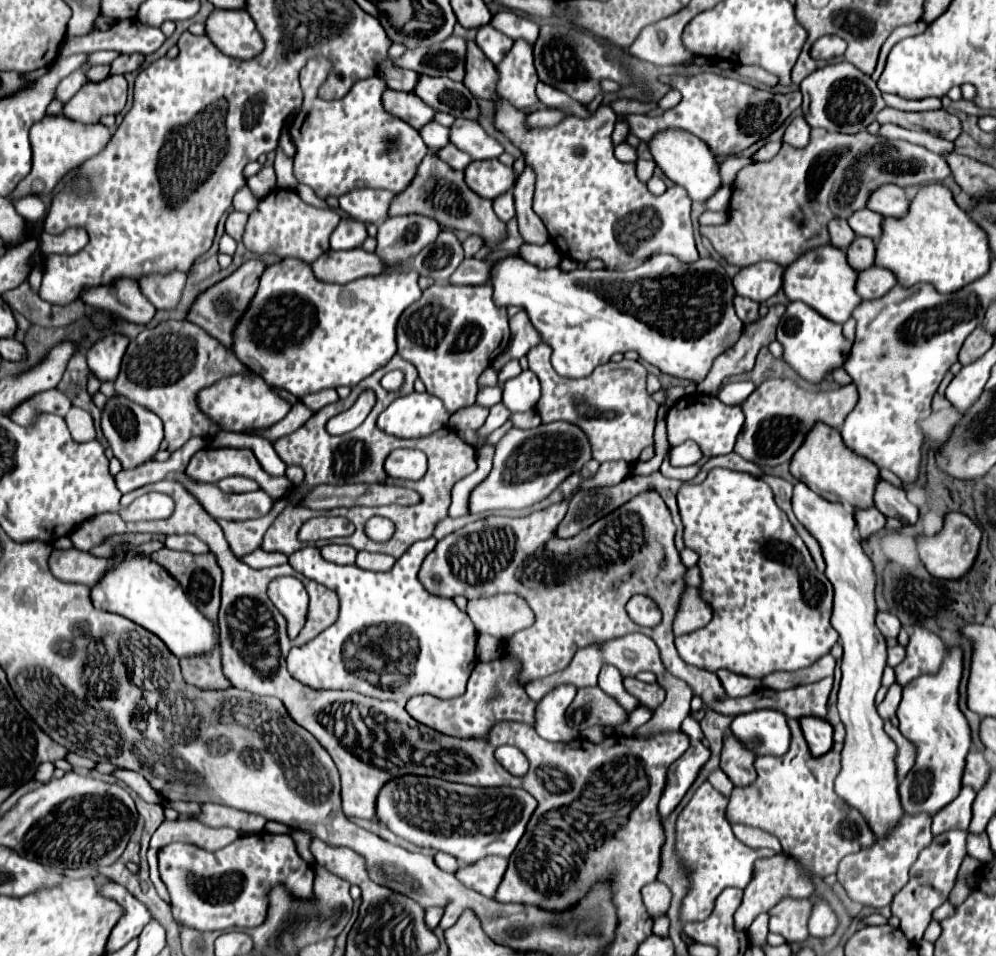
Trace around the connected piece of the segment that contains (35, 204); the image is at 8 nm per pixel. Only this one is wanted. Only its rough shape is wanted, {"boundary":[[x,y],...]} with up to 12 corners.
{"boundary":[[21,197],[13,207],[23,219],[33,223],[35,237],[45,205],[39,197]]}

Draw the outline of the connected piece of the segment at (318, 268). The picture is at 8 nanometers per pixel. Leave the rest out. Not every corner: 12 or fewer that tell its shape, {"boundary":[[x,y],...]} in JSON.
{"boundary":[[361,247],[327,251],[311,267],[321,281],[351,283],[387,273]]}

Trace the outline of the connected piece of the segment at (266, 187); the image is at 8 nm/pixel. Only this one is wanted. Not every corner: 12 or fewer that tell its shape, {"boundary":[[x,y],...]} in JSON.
{"boundary":[[263,167],[247,181],[257,197],[275,189],[275,169]]}

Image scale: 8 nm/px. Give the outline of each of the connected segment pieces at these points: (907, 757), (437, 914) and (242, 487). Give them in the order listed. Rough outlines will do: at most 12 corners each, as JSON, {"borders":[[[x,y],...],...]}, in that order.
{"borders":[[[885,721],[885,733],[897,743],[897,779],[915,761],[915,745]],[[429,907],[425,911],[427,927],[433,929],[443,917],[441,907]],[[225,477],[217,485],[227,493],[259,489],[253,479]]]}

